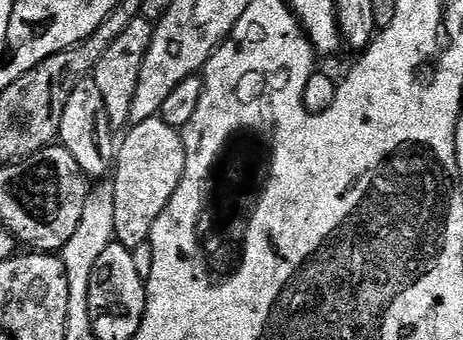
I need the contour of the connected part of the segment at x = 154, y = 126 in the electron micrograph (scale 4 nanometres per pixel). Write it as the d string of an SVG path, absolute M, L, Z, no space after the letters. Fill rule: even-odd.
M161 116L133 124L119 142L112 173L115 200L115 240L129 249L149 242L153 223L175 194L186 166L186 149L181 132L164 123Z

